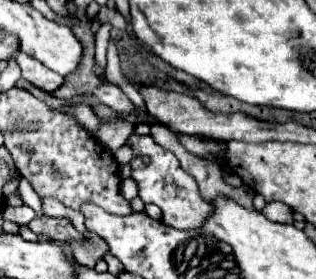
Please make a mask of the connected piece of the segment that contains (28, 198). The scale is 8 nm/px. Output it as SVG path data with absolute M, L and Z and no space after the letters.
M21 177L20 183L18 186L18 192L20 193L24 204L30 206L35 210L38 217L43 215L41 198L33 190L30 183L24 177Z

